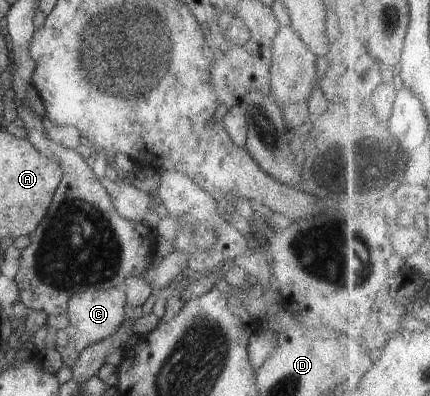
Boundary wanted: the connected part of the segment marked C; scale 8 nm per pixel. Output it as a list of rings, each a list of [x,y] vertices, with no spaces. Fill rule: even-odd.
[[[119,287],[72,295],[67,302],[68,326],[56,331],[54,341],[55,351],[61,356],[63,365],[71,368],[85,346],[111,335],[124,320],[127,310],[126,295]]]

